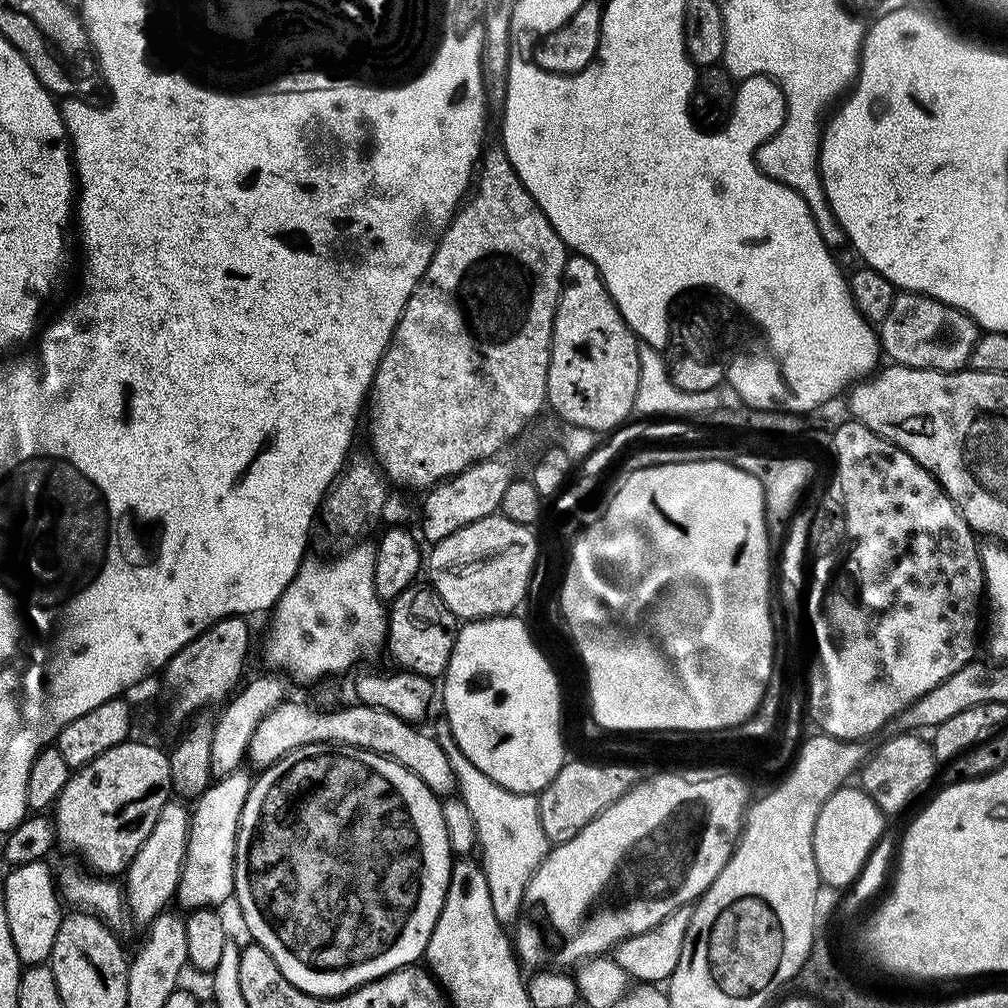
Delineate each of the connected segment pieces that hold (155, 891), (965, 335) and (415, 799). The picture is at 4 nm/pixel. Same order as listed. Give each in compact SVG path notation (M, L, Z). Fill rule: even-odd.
M168 801L150 836L126 870L128 878L126 884L124 882L124 902L133 916L143 924L150 923L175 897L187 848L190 817L189 809L183 806L181 801Z
M901 291L894 298L894 306L890 306L890 314L886 314L886 318L878 325L880 347L883 355L891 363L905 364L911 368L929 368L939 372L958 372L967 369L972 351L981 334L982 329L975 318L968 316L960 308L925 296L923 292Z
M307 744L286 754L278 762L267 765L261 772L264 773L253 779L248 796L252 799L252 844L246 849L248 855L246 874L252 880L252 924L246 929L247 935L252 936L251 939L259 944L262 950L266 950L266 954L270 954L278 970L295 988L303 992L313 991L312 968L325 968L326 971L332 972L329 976L321 978L322 987L351 990L391 972L397 972L400 968L415 965L425 955L428 939L435 930L440 911L443 910L452 876L450 867L452 851L441 812L441 801L436 794L430 791L417 775L406 770L406 766L394 762L389 756L379 756L376 752L367 752L345 744ZM412 830L429 830L433 832L433 836L422 848L423 860L418 883L415 885L416 897L411 902L411 908L400 916L396 908L388 908L388 904L396 904L396 900L388 900L388 896L392 896L392 892L388 892L388 860L396 860L396 856L392 856L392 852L396 852L396 842L400 844L404 840L412 842Z

